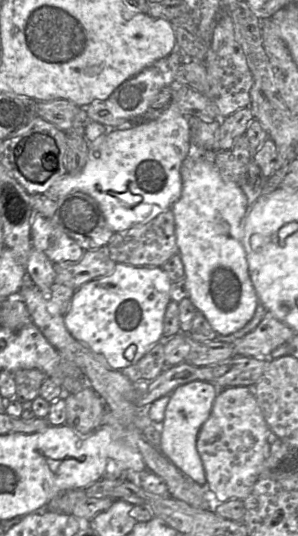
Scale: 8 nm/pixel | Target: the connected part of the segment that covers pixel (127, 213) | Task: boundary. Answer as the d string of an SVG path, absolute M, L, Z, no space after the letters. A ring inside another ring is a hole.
M170 102L156 119L144 120L124 130L109 129L98 140L91 142L83 169L76 175L66 173L44 194L61 197L72 191L82 191L97 201L112 231L123 232L171 209L179 199L182 192L181 168L190 148L189 119L179 112L175 103Z

